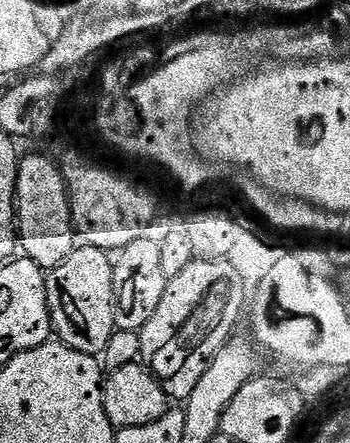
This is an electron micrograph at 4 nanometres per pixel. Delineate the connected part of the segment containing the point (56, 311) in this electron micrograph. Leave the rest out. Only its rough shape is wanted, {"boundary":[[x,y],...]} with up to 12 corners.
{"boundary":[[79,245],[46,280],[57,341],[112,340],[114,259]]}

